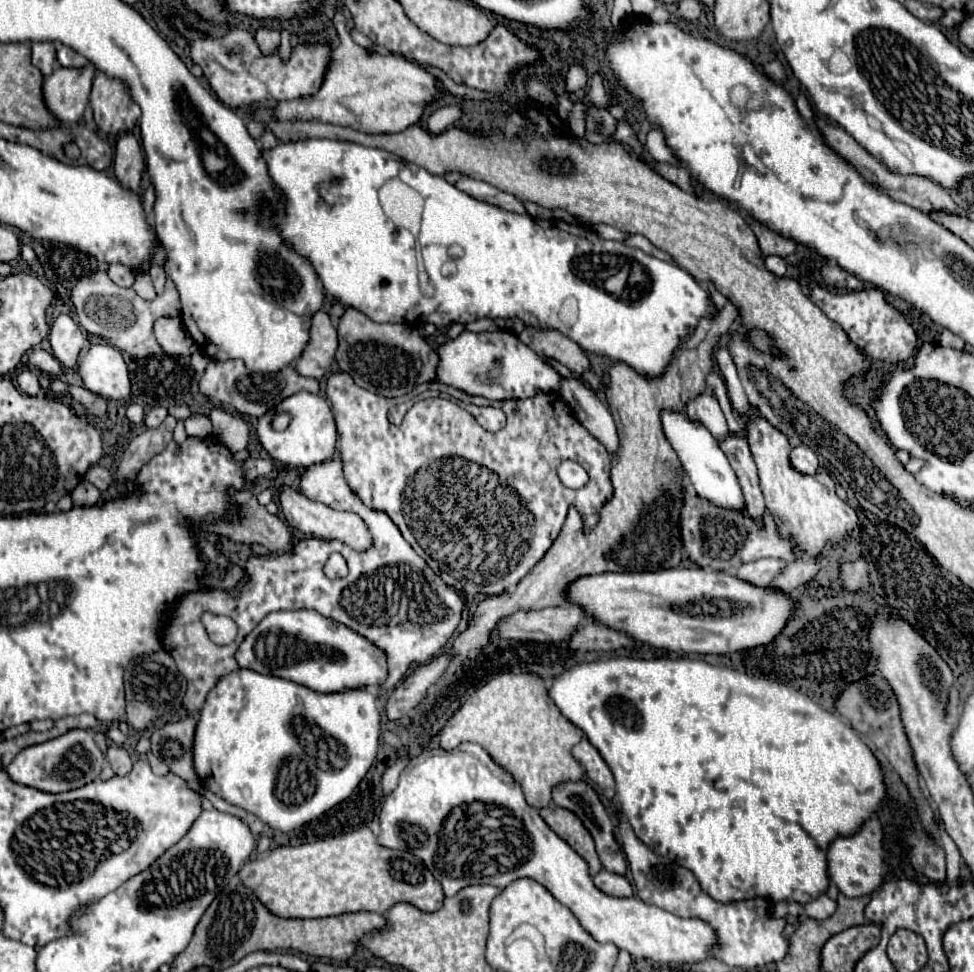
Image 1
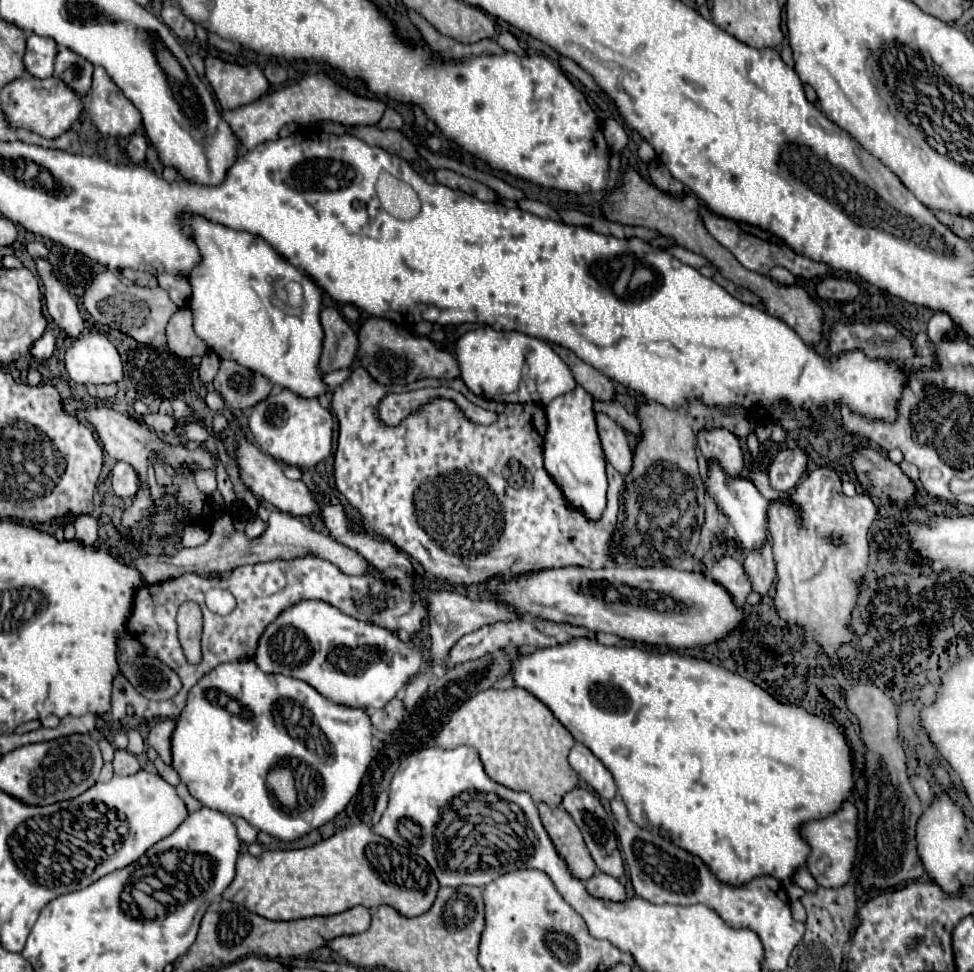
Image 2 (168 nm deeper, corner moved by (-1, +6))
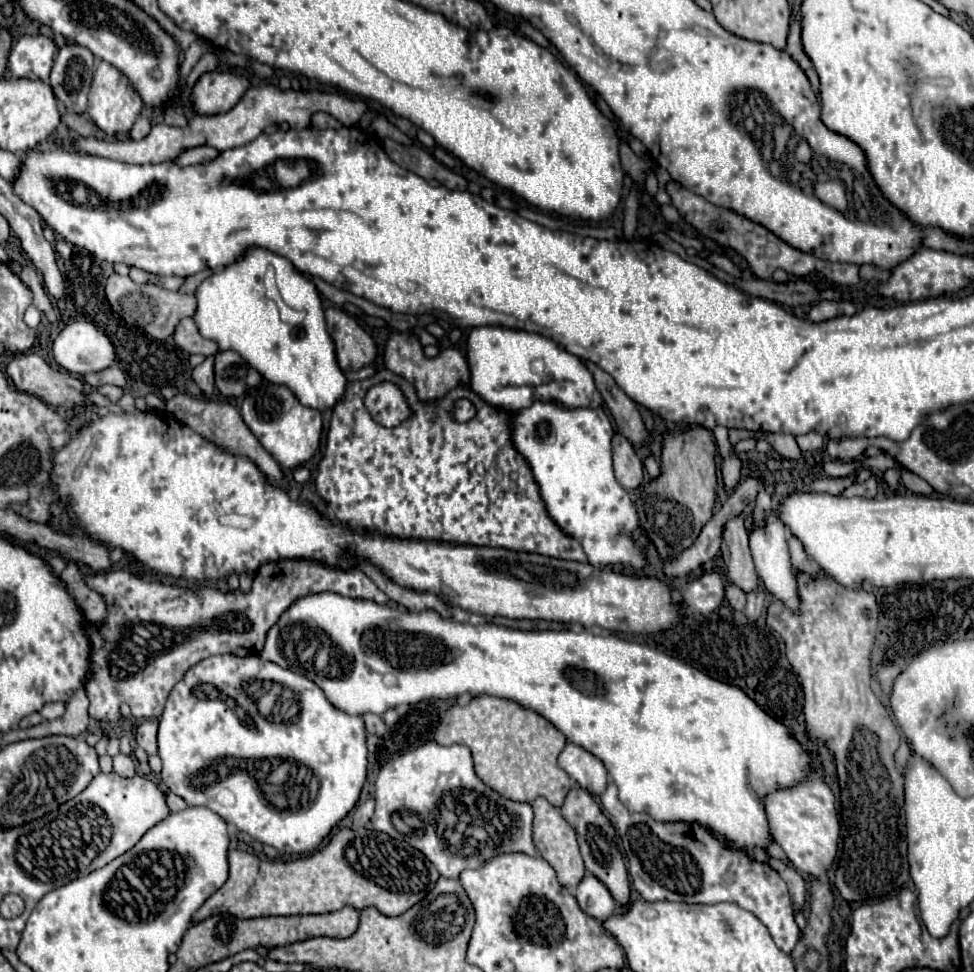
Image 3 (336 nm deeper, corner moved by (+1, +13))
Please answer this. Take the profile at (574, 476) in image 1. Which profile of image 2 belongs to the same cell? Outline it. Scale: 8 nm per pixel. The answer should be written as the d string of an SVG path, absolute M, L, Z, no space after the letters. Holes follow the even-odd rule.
M576 386L572 392L558 396L546 406L548 432L544 444L544 464L554 482L562 488L568 504L582 510L588 518L600 518L606 506L606 472L604 472L604 452L600 448L598 430L594 422L592 396Z

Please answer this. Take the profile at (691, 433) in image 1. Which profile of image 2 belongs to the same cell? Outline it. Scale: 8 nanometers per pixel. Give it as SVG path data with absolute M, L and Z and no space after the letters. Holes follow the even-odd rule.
M712 468L712 472L708 472L708 480L704 480L704 484L706 484L708 498L716 504L720 514L724 514L728 518L728 524L734 528L734 536L736 536L736 540L740 540L742 548L744 550L758 548L768 538L768 528L766 528L768 500L756 490L756 486L748 478L740 476L740 480L732 480L732 484L728 484L728 480L724 480L724 476L720 476L720 472L716 472L716 468Z

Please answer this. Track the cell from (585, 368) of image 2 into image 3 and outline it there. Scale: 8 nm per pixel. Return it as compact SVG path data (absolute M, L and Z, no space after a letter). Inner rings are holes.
M586 363L586 365L588 365L588 369L594 375L596 387L602 393L602 397L604 397L604 401L606 401L606 405L608 405L614 421L616 421L618 431L636 449L648 445L650 443L650 433L644 427L644 421L640 417L640 411L638 411L636 403L626 393L622 393L622 389L618 389L614 379L606 371L598 369L594 363Z

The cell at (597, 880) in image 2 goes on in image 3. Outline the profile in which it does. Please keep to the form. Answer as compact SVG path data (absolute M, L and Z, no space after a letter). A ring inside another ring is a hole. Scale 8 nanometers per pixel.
M586 873L584 879L580 881L576 889L576 901L588 917L594 917L600 921L608 919L616 909L616 901L612 899L610 891L590 873Z

